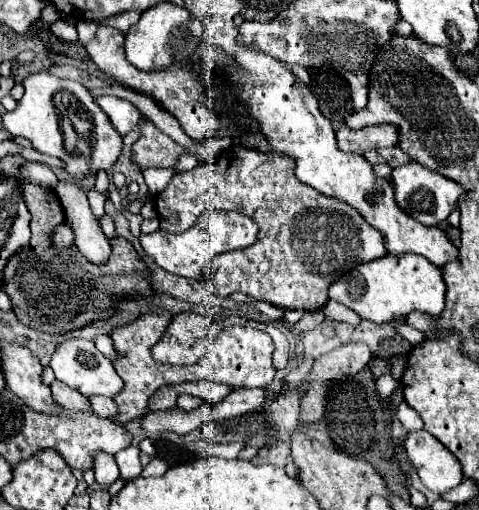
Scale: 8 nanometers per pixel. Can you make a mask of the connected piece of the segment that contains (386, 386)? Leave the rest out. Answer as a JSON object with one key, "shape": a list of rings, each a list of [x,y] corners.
{"shape":[[[391,374],[379,376],[379,378],[377,378],[377,392],[379,392],[379,398],[383,398],[383,400],[391,398],[391,394],[397,390],[397,386],[399,386],[399,382],[393,380]]]}

